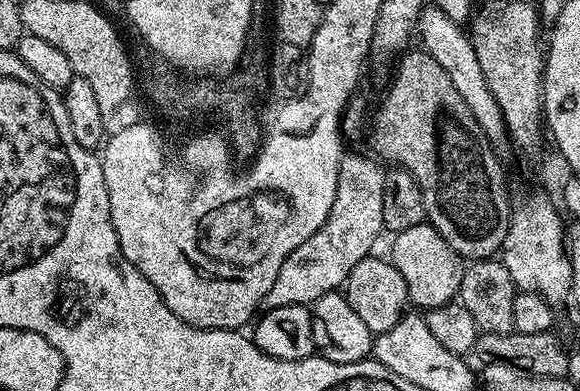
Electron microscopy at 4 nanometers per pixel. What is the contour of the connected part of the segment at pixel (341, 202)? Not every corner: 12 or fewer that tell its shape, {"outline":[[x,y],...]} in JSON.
{"outline":[[343,153],[325,224],[284,260],[267,307],[345,287],[384,234],[384,170]]}

